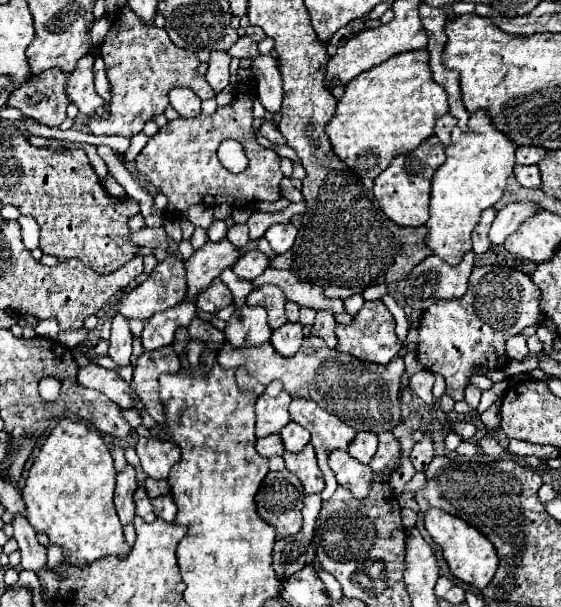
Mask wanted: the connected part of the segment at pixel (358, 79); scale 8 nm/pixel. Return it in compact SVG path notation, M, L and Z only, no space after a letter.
M411 50L397 54L365 72L355 76L347 86L345 94L337 102L335 116L327 124L327 134L333 146L333 152L361 178L377 178L395 156L415 150L425 138L433 136L435 122L449 112L445 90L433 80L429 70L429 52Z

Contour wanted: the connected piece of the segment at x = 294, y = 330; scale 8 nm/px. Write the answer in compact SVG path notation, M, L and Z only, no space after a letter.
M285 322L271 334L271 344L281 356L297 354L303 340L303 326L299 322Z

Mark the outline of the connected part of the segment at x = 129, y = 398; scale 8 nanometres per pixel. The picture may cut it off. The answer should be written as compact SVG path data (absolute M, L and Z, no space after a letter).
M87 364L79 370L77 382L85 388L103 392L109 400L117 402L121 408L129 410L135 404L135 392L127 380L123 380L115 370L105 370L97 364Z

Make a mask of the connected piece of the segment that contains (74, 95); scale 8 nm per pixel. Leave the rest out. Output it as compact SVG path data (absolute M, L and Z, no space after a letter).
M87 54L77 62L75 72L71 72L71 76L67 80L69 100L87 118L91 118L95 114L95 110L105 104L105 100L101 96L97 96L97 92L93 88L93 70L91 68L93 68L93 56Z

